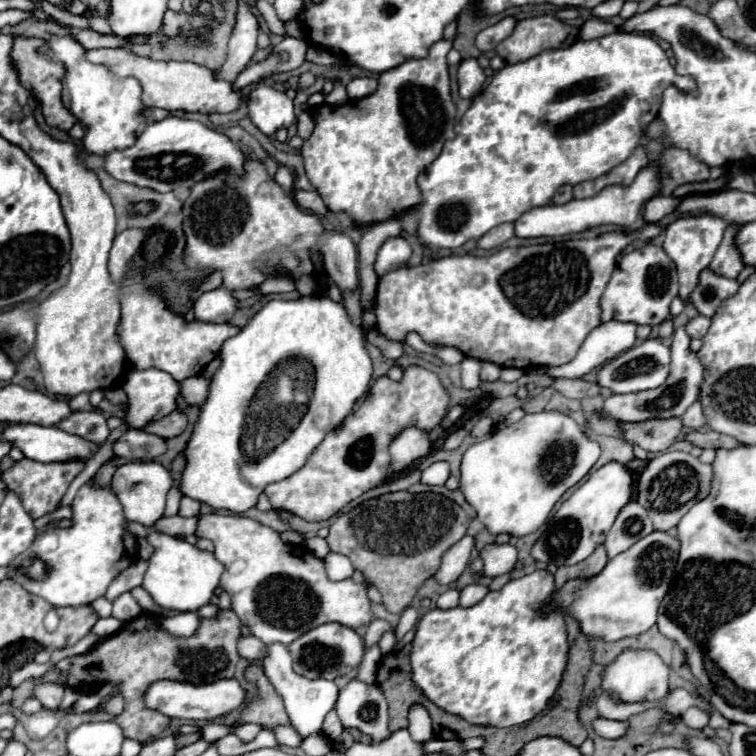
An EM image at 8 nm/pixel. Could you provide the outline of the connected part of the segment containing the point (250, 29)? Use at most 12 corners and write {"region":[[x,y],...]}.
{"region":[[239,1],[227,61],[217,77],[233,81],[257,51],[261,19]]}

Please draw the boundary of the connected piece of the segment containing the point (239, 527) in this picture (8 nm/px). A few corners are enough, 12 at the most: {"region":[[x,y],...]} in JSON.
{"region":[[201,517],[247,627],[285,645],[373,619],[363,585],[267,525]]}

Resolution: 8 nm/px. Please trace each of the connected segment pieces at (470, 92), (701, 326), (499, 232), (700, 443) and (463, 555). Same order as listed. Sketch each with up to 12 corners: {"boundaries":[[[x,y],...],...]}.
{"boundaries":[[[477,59],[459,65],[459,95],[473,99],[487,77]],[[699,315],[685,329],[691,339],[709,331],[711,319]],[[513,223],[497,225],[477,241],[479,249],[495,249],[513,237]],[[717,431],[691,433],[687,439],[703,449],[735,449],[745,443]],[[465,535],[441,557],[433,579],[441,585],[457,581],[469,563],[475,539]]]}

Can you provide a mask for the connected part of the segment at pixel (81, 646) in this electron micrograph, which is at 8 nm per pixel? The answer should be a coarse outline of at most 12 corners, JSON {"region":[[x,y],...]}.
{"region":[[89,633],[73,647],[56,650],[51,662],[82,654],[101,641]]}

